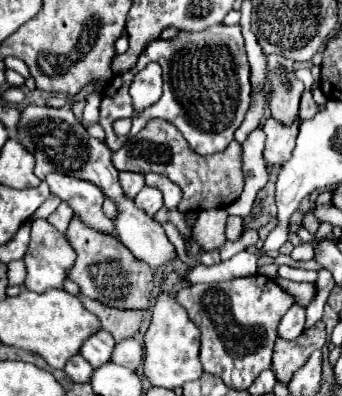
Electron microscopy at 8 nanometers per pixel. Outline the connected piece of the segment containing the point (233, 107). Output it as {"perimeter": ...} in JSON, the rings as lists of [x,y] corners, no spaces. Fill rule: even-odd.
{"perimeter":[[[218,24],[218,26],[206,28],[204,32],[178,32],[178,36],[176,36],[176,38],[172,38],[172,40],[154,40],[154,42],[152,42],[152,44],[148,44],[148,48],[140,54],[140,58],[138,58],[138,62],[136,62],[136,66],[134,66],[132,74],[130,74],[130,72],[120,74],[120,76],[112,78],[112,80],[108,82],[108,86],[104,88],[104,98],[102,98],[102,104],[100,104],[100,118],[98,118],[98,124],[100,124],[100,126],[102,126],[102,130],[106,132],[106,140],[104,140],[104,142],[106,142],[106,146],[108,146],[112,152],[116,152],[118,148],[122,148],[122,146],[124,146],[124,142],[126,142],[126,136],[116,138],[116,134],[114,134],[114,130],[112,130],[112,122],[114,122],[114,120],[118,120],[118,118],[132,118],[132,130],[130,130],[130,134],[128,134],[128,136],[136,136],[136,134],[144,128],[144,124],[148,122],[148,118],[162,118],[162,120],[166,120],[166,122],[174,124],[174,126],[182,132],[182,136],[188,140],[188,144],[190,144],[190,148],[192,148],[192,152],[196,152],[196,154],[200,154],[200,156],[212,156],[212,154],[224,152],[224,148],[226,148],[226,146],[232,142],[232,138],[234,138],[234,130],[238,128],[238,124],[244,120],[244,116],[246,116],[246,112],[248,112],[248,104],[250,104],[250,98],[248,98],[248,96],[250,96],[250,82],[248,82],[250,68],[248,68],[248,58],[246,58],[246,52],[244,52],[244,38],[242,38],[242,34],[240,34],[240,24],[236,24],[236,26]],[[148,62],[158,62],[158,64],[162,66],[162,70],[164,70],[164,94],[160,96],[160,100],[158,100],[156,104],[152,104],[152,106],[144,108],[142,112],[136,112],[136,110],[134,110],[134,106],[132,106],[132,98],[130,98],[128,88],[130,88],[130,82],[132,82],[132,74],[134,74],[134,72],[138,72],[138,70],[142,70]]]}

